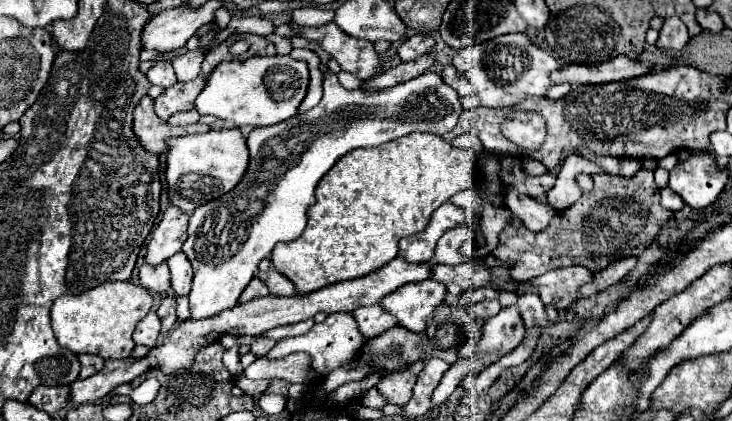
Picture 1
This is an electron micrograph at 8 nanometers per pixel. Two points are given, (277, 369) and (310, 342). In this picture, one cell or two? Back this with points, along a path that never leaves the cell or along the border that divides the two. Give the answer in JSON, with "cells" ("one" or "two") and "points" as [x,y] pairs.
{"cells":"two","points":[[266,357],[266,359],[274,360],[284,358],[285,356],[287,356],[287,354],[306,352],[312,358],[312,367]]}

